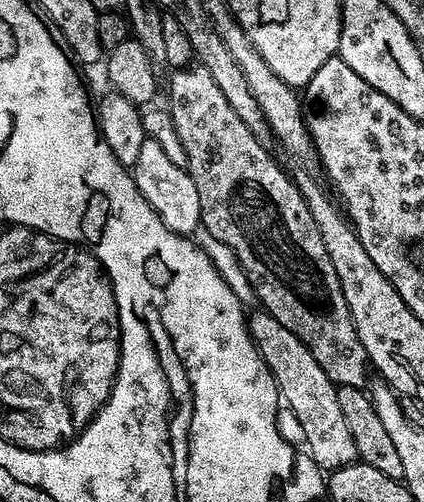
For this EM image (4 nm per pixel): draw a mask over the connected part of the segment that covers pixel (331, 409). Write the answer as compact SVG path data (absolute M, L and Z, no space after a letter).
M265 312L251 313L248 318L250 335L254 337L255 344L262 358L272 372L274 382L278 386L281 401L290 405L302 434L306 437L308 456L314 461L315 467L320 471L333 472L350 466L359 461L356 440L352 440L352 432L344 424L344 412L340 412L338 387L331 378L316 364L316 356L297 338L280 320Z

